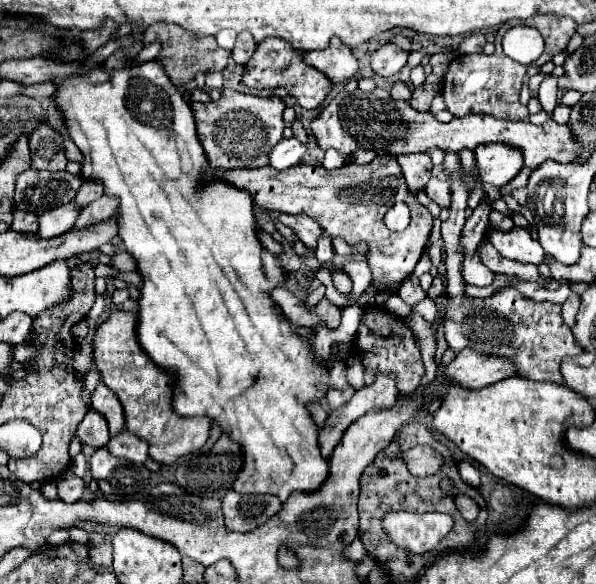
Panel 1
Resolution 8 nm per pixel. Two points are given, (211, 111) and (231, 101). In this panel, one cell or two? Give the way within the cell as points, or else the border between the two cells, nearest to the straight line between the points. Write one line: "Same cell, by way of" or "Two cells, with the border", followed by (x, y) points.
Same cell, by way of (221, 111)

